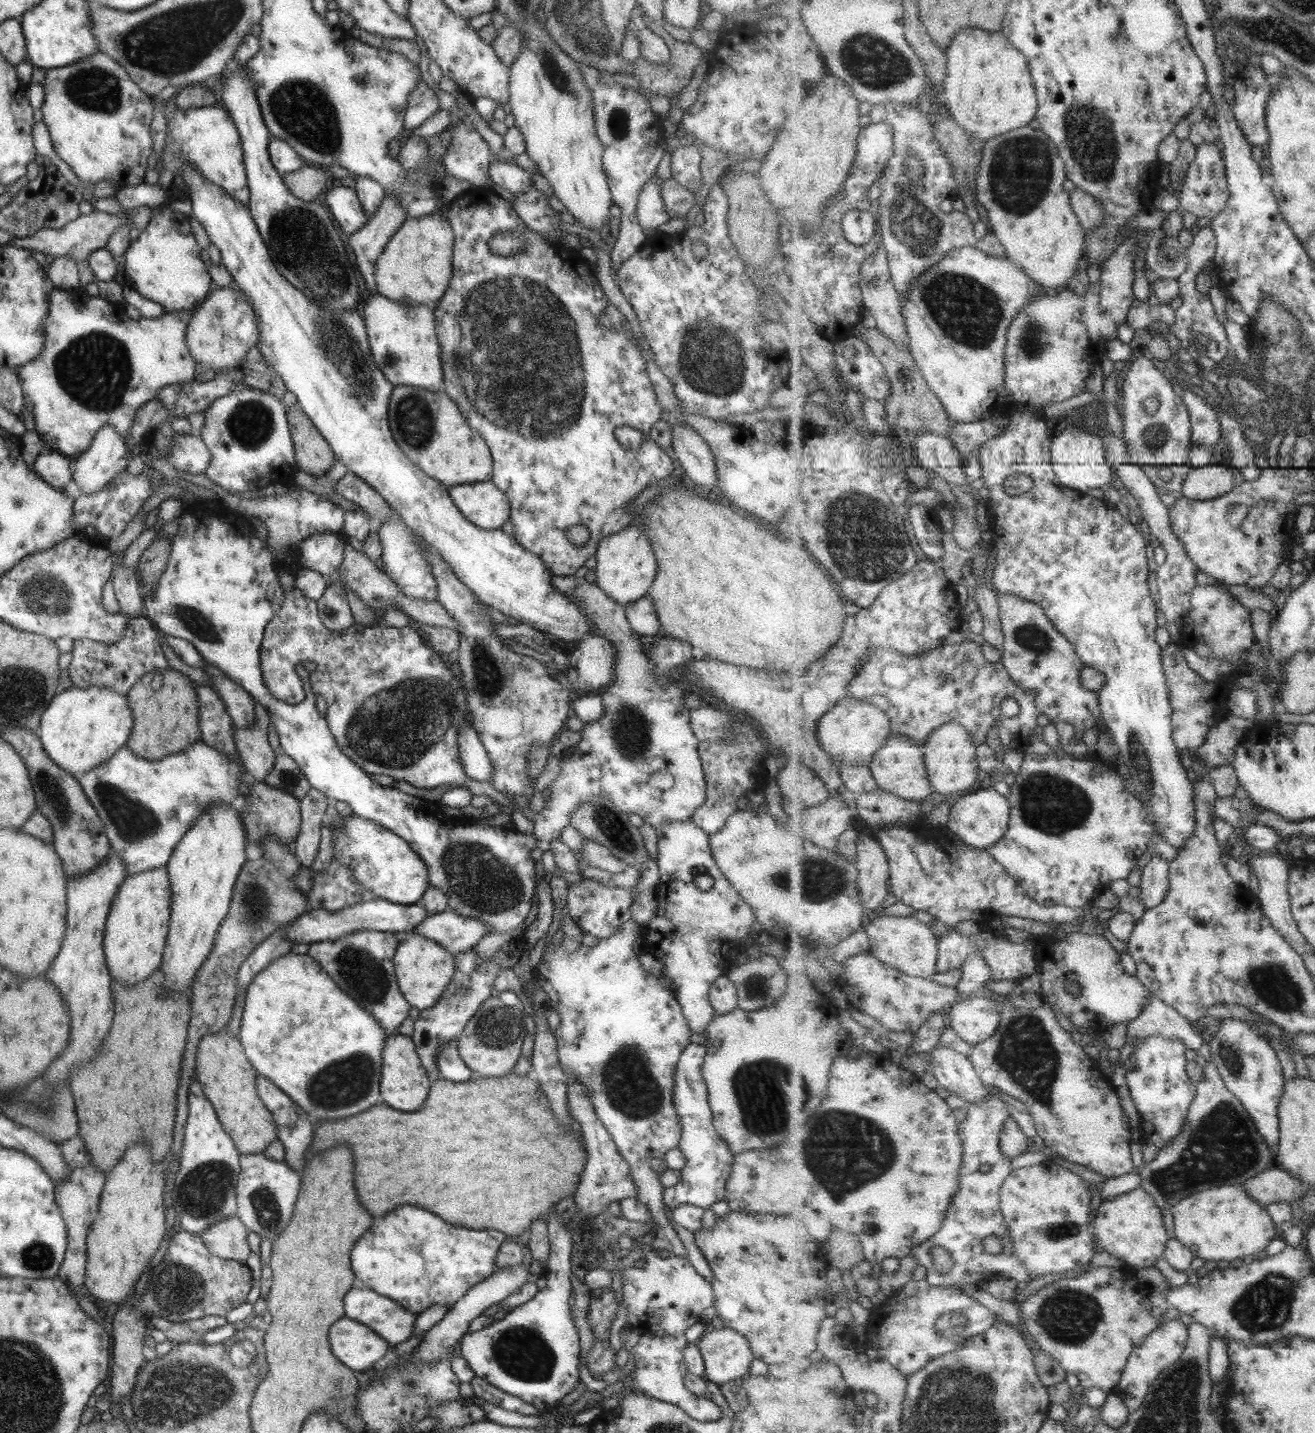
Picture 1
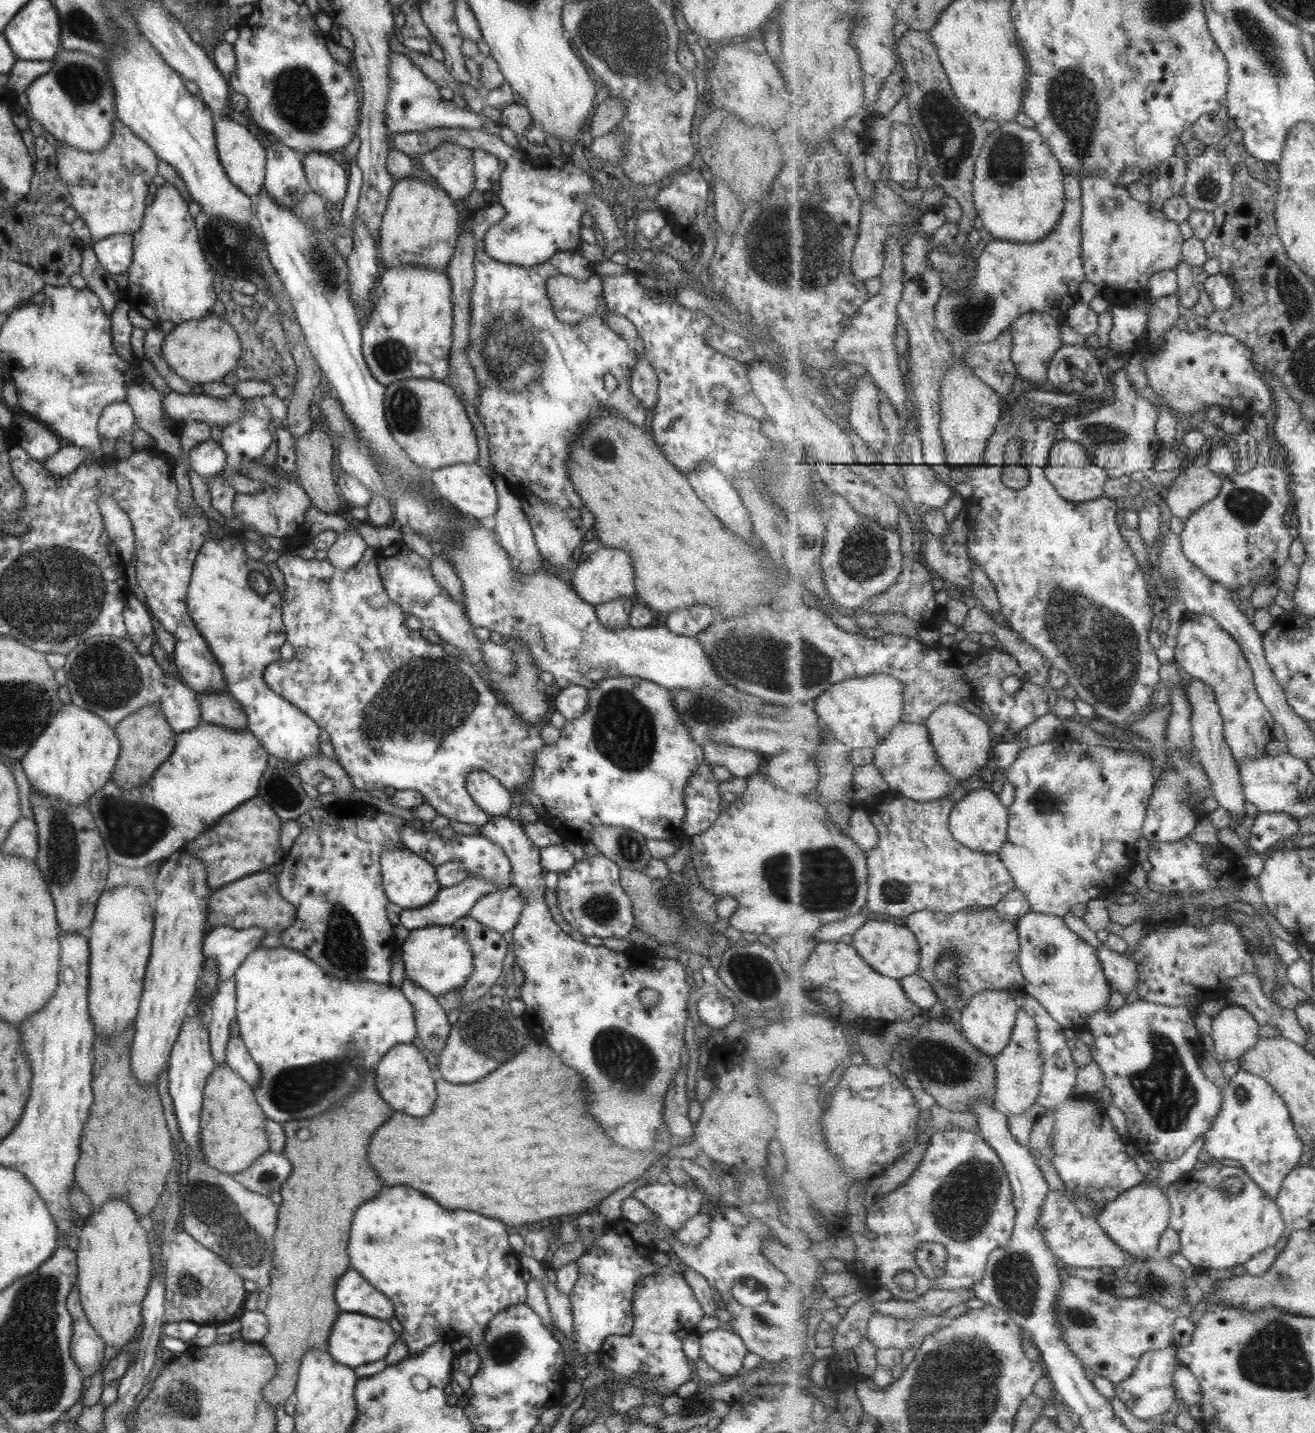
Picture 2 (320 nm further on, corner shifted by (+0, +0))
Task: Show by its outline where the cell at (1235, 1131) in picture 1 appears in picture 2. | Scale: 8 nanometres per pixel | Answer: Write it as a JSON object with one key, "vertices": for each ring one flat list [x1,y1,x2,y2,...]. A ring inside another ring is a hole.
{"vertices":[[1229,1002,1212,1018,1211,1025,1211,1035,1216,1044,1214,1054,1220,1063,1225,1060,1237,1062,1257,1044,1261,1036,1260,1024,1253,1014]]}

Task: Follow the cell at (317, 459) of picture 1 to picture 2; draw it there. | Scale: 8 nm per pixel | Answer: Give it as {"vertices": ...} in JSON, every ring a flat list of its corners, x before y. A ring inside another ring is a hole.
{"vertices":[[314,427,301,437,294,438,294,451,296,454,294,477,298,481,300,488,307,494,310,506,324,512,325,514,335,513,342,505,335,482,333,482,333,472,331,472,331,460,333,458,332,440,322,430]]}

